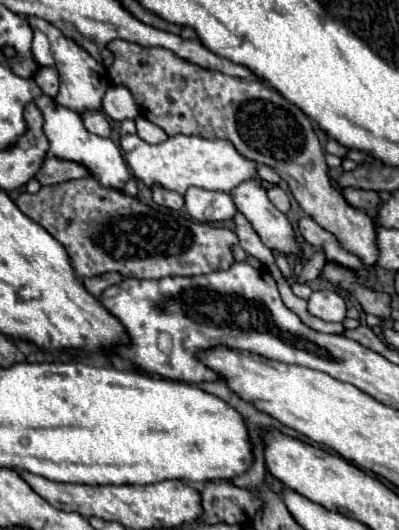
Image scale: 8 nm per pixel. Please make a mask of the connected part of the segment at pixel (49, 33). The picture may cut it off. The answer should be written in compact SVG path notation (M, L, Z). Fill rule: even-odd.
M29 17L29 25L33 27L33 33L35 33L35 37L33 37L33 55L35 55L37 63L45 65L45 59L53 59L53 65L59 71L61 85L59 85L59 93L55 97L55 103L61 105L61 107L73 109L77 115L101 111L103 95L111 85L107 69L101 63L97 63L89 53L85 53L85 49L81 49L73 39L67 39L49 21L39 19L39 17Z

